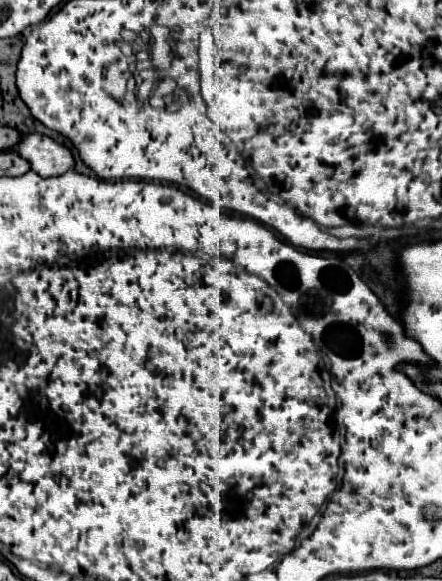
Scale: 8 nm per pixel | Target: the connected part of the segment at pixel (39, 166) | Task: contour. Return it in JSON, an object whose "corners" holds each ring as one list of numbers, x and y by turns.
{"corners":[[27,134,19,144,19,154,31,162,31,170,35,170,43,178,61,176,75,166,75,158,71,150,49,136,43,134]]}

